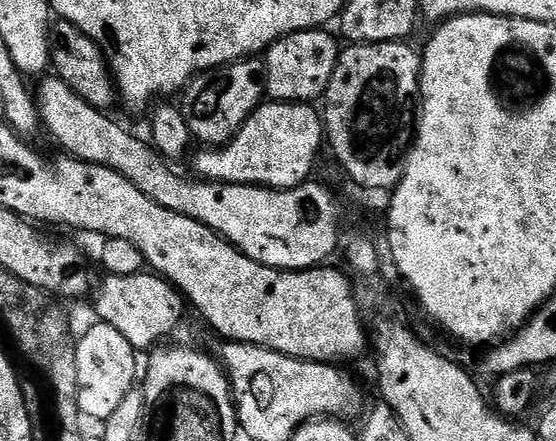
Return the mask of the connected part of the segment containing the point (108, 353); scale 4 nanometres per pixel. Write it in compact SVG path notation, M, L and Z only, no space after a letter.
M95 322L95 325L82 337L78 337L75 346L75 361L77 362L77 386L79 387L79 410L84 417L91 420L107 420L118 408L125 405L125 394L129 394L137 384L137 372L135 376L136 349L131 347L129 342L113 326L102 322Z

